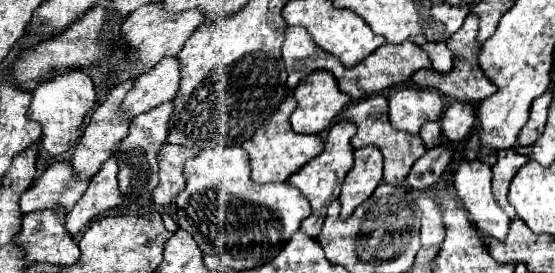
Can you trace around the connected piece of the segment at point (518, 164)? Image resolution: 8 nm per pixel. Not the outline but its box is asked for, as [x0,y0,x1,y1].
[492,148,528,220]

